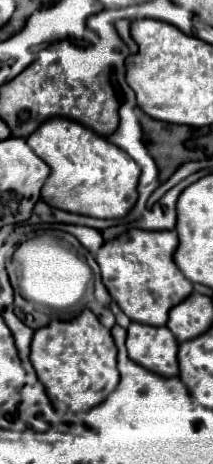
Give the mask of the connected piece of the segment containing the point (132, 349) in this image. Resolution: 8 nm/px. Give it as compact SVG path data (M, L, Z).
M131 322L127 328L127 354L139 366L159 376L177 376L177 340L169 328Z

